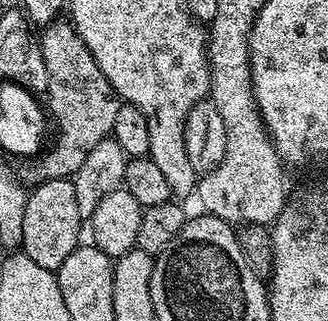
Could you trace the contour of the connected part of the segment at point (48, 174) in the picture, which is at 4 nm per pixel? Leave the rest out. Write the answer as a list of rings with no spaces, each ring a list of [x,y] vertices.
[[[55,20],[44,27],[39,34],[42,58],[46,62],[49,73],[47,91],[47,114],[57,125],[57,143],[50,145],[36,159],[37,178],[72,178],[83,168],[83,160],[87,160],[87,152],[99,144],[99,140],[110,137],[115,124],[115,109],[109,106],[111,91],[109,82],[99,72],[99,64],[95,64],[95,56],[83,44],[77,30],[68,20]]]

